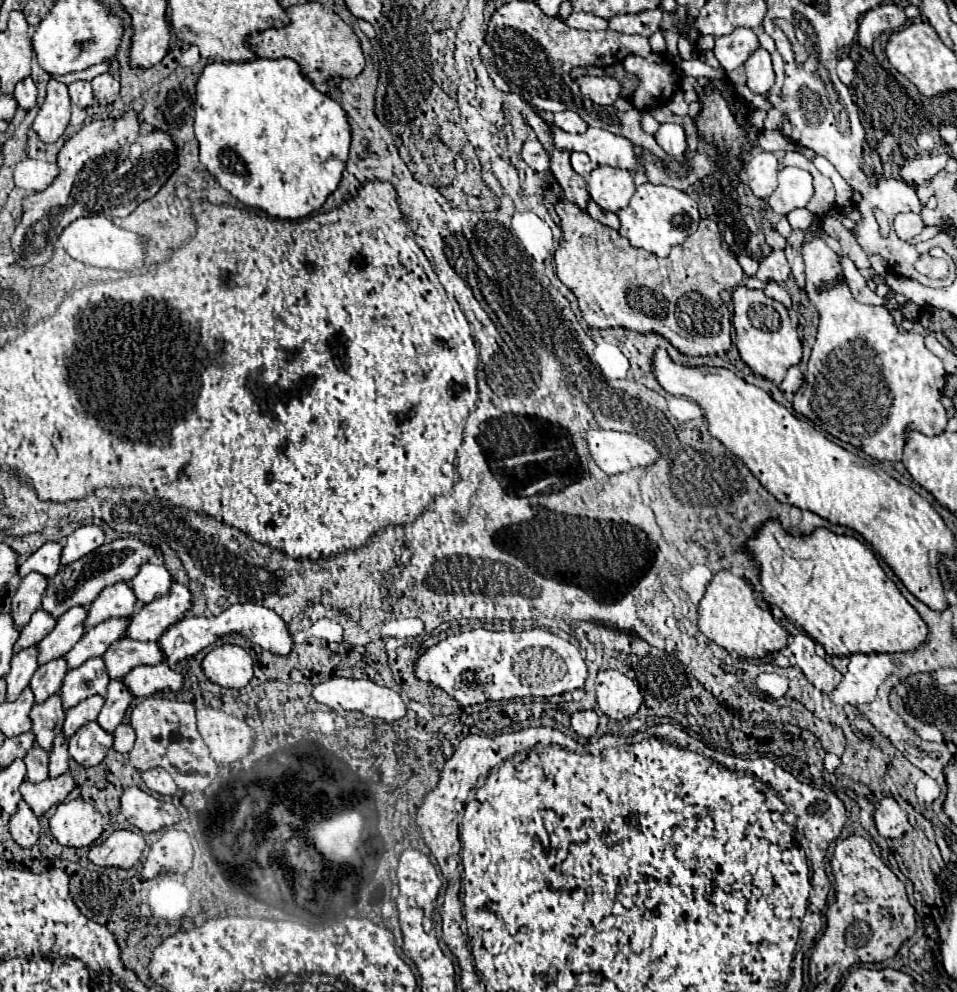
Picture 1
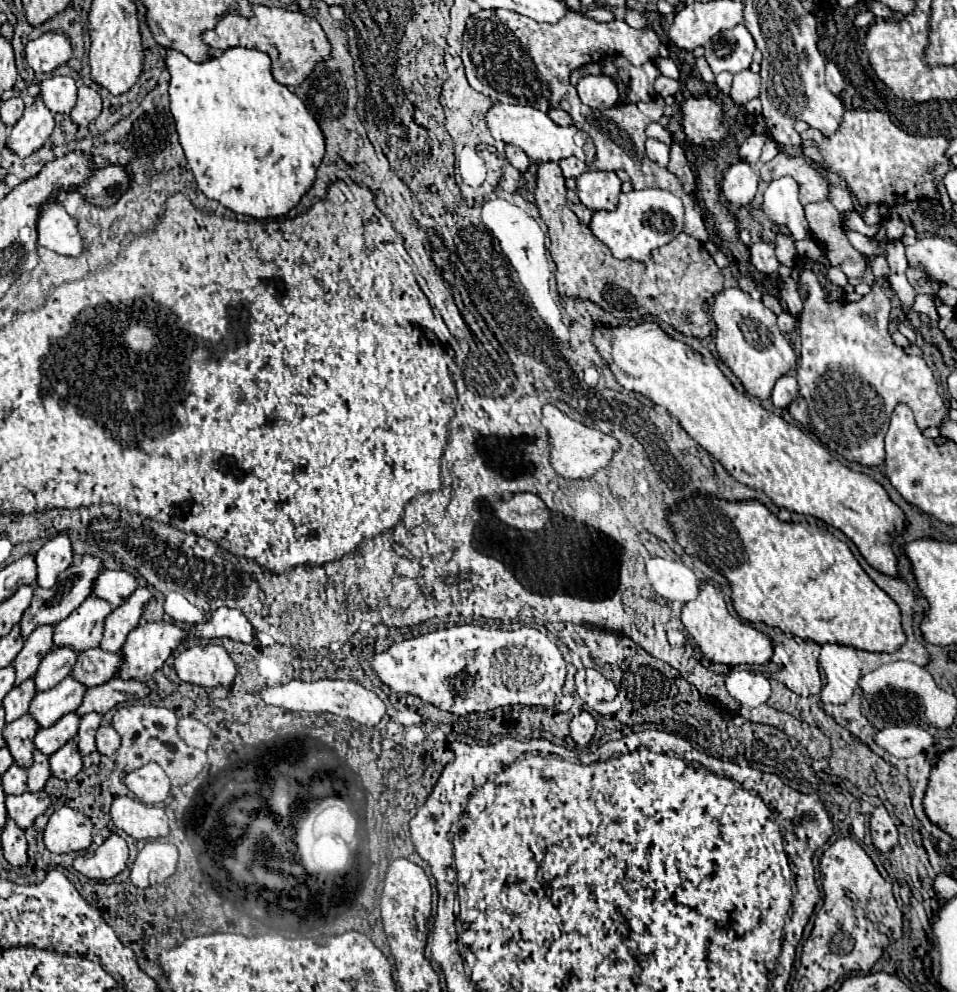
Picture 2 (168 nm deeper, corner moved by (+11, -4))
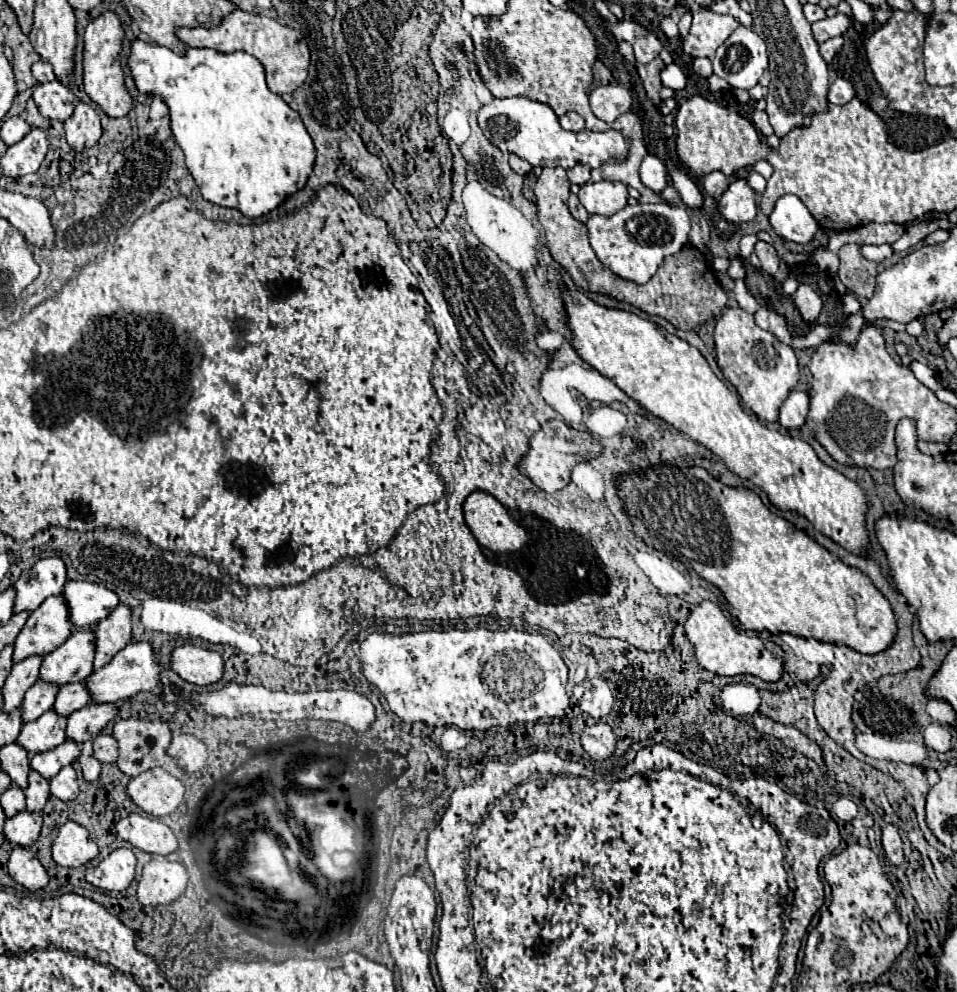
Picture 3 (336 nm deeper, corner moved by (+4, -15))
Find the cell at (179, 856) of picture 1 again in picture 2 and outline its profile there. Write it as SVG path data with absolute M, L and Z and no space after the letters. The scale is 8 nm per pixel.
M148 841L132 865L130 881L140 889L164 883L176 871L176 861L178 849L174 845Z

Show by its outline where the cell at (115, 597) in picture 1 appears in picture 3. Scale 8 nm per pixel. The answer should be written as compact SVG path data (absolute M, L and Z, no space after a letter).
M77 630L65 644L61 644L43 658L39 678L55 682L59 686L67 682L85 680L93 672L95 648L95 630Z

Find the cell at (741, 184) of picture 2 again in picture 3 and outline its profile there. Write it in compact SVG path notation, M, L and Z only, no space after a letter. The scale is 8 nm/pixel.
M735 178L729 184L727 192L719 200L719 210L733 224L743 224L755 218L757 200L753 188L745 178Z

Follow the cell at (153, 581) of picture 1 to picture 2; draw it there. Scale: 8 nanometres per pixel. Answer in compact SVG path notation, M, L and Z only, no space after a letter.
M102 571L98 575L98 581L94 581L92 595L102 597L112 607L118 607L126 597L130 597L130 593L134 593L136 587L138 583L128 571Z

